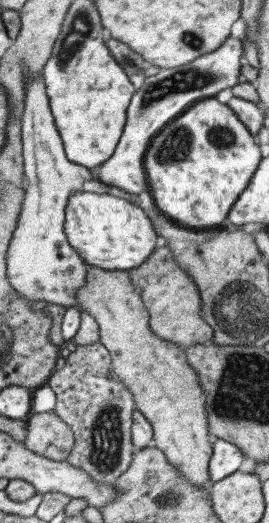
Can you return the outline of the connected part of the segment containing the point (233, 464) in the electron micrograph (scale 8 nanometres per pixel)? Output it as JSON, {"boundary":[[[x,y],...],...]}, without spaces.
{"boundary":[[[218,439],[213,443],[213,454],[208,466],[211,482],[219,482],[219,480],[223,480],[230,474],[237,472],[244,458],[241,448],[226,440]]]}

